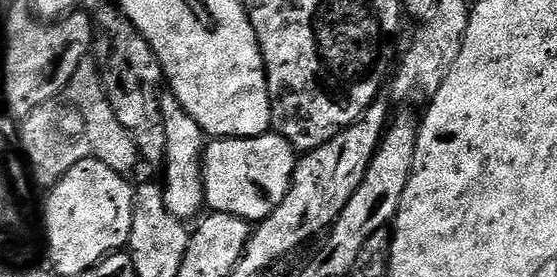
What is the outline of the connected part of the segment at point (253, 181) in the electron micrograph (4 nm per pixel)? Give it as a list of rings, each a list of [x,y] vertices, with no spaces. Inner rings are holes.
[[[258,133],[256,135],[226,135],[224,137],[213,137],[208,140],[205,148],[205,157],[203,160],[203,174],[205,177],[205,202],[214,212],[217,213],[238,213],[249,221],[260,221],[265,216],[270,215],[279,204],[283,201],[283,197],[289,192],[289,186],[293,180],[293,170],[297,168],[299,158],[298,152],[293,152],[293,147],[281,135],[273,135],[274,133]]]

